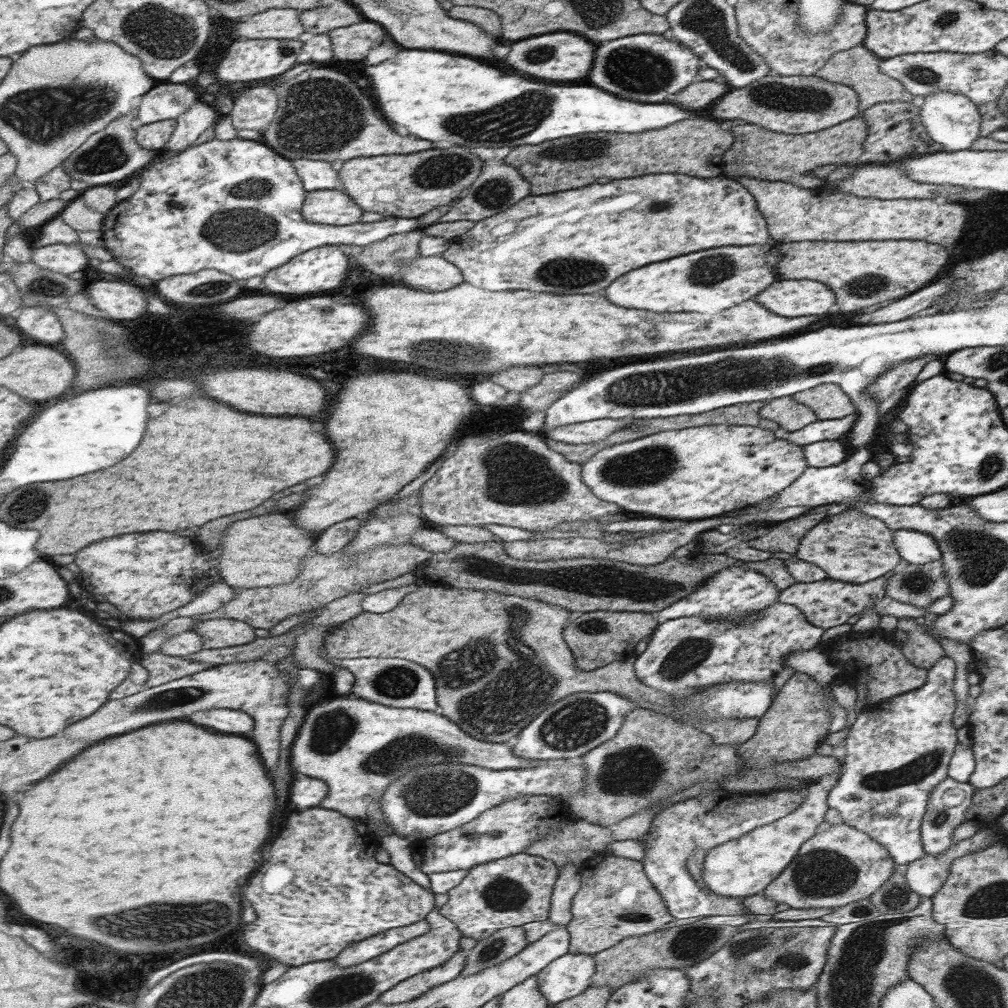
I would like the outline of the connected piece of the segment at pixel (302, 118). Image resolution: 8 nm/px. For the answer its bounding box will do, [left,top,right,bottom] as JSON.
[264,65,434,160]

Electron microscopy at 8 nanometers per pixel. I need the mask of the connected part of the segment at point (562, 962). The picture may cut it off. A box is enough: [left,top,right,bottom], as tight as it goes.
[538,953,595,1005]

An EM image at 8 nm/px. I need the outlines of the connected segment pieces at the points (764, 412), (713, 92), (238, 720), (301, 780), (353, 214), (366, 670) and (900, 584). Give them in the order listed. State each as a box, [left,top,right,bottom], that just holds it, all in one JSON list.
[[759,396,819,432],[670,82,728,108],[190,708,257,734],[290,773,330,810],[304,190,362,226],[337,658,437,711],[884,558,950,610]]

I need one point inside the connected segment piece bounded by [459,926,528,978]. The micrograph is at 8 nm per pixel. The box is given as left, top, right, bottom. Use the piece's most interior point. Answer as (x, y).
(500, 946)

